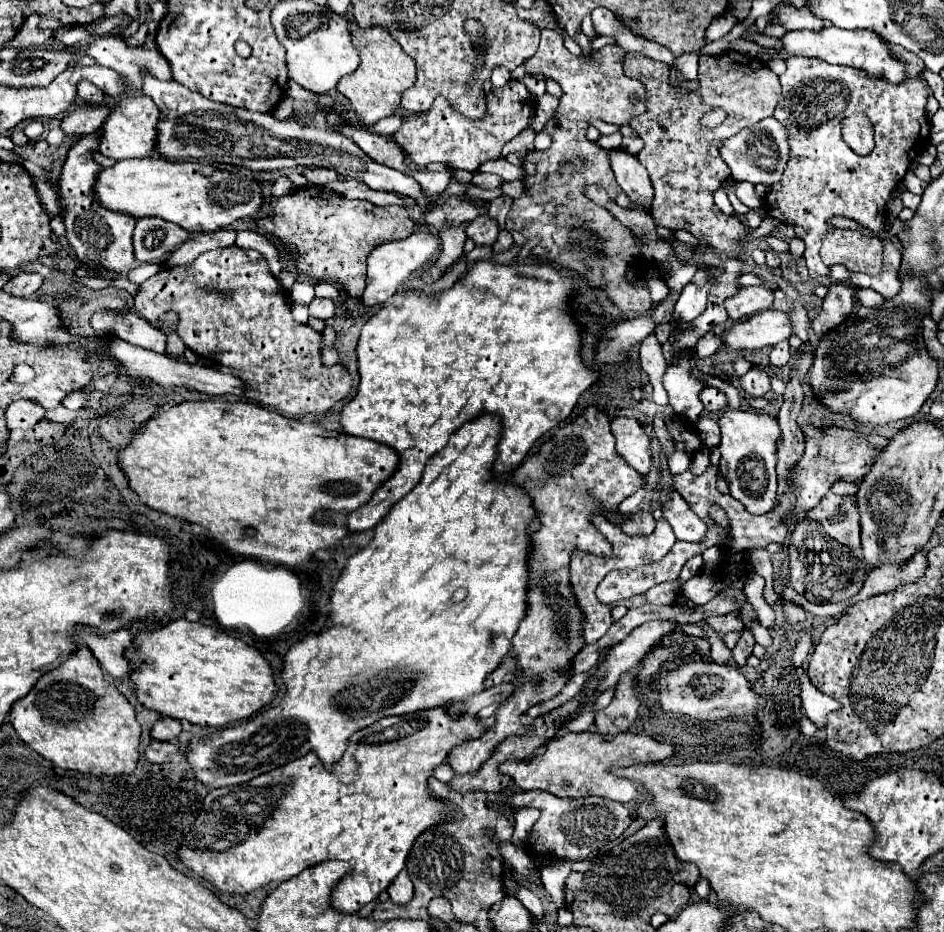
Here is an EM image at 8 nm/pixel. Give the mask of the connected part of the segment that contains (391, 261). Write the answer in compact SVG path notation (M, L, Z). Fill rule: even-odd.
M417 225L415 231L405 239L385 241L383 245L377 245L367 257L367 287L363 293L363 303L365 305L385 303L415 269L435 259L437 255L439 255L439 239L433 237L433 233L421 225Z

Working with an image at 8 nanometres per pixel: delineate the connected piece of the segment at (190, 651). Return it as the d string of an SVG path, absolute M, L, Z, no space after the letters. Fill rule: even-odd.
M175 619L159 629L143 631L133 639L133 647L127 647L125 657L131 665L131 683L141 705L173 719L185 719L197 725L225 727L233 721L245 719L265 707L277 693L273 671L255 647L245 645L221 629L191 623L187 619Z

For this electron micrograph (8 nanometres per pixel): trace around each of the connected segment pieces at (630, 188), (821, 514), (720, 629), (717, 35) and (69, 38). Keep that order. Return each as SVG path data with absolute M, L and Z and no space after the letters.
M619 149L617 153L611 153L611 169L617 177L619 187L627 193L631 199L631 205L649 211L653 203L653 185L649 181L647 169L637 161L635 155Z
M825 495L823 501L807 513L809 521L819 521L823 531L849 549L861 549L859 541L859 511L855 497Z
M731 611L727 615L715 615L715 617L709 617L707 621L709 627L713 627L717 631L717 635L723 639L727 633L733 633L733 631L743 631L745 629L745 623L741 619L741 615L737 611Z
M725 14L714 19L705 33L706 44L717 41L727 35L737 22L737 19L729 14Z
M64 26L55 30L53 39L59 41L64 46L81 46L85 47L85 39L87 39L87 33L81 26Z

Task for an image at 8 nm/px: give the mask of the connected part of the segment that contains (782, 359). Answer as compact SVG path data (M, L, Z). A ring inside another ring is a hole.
M781 341L779 345L771 345L771 353L769 353L771 365L783 367L789 359L791 359L791 347L789 347L789 341Z

